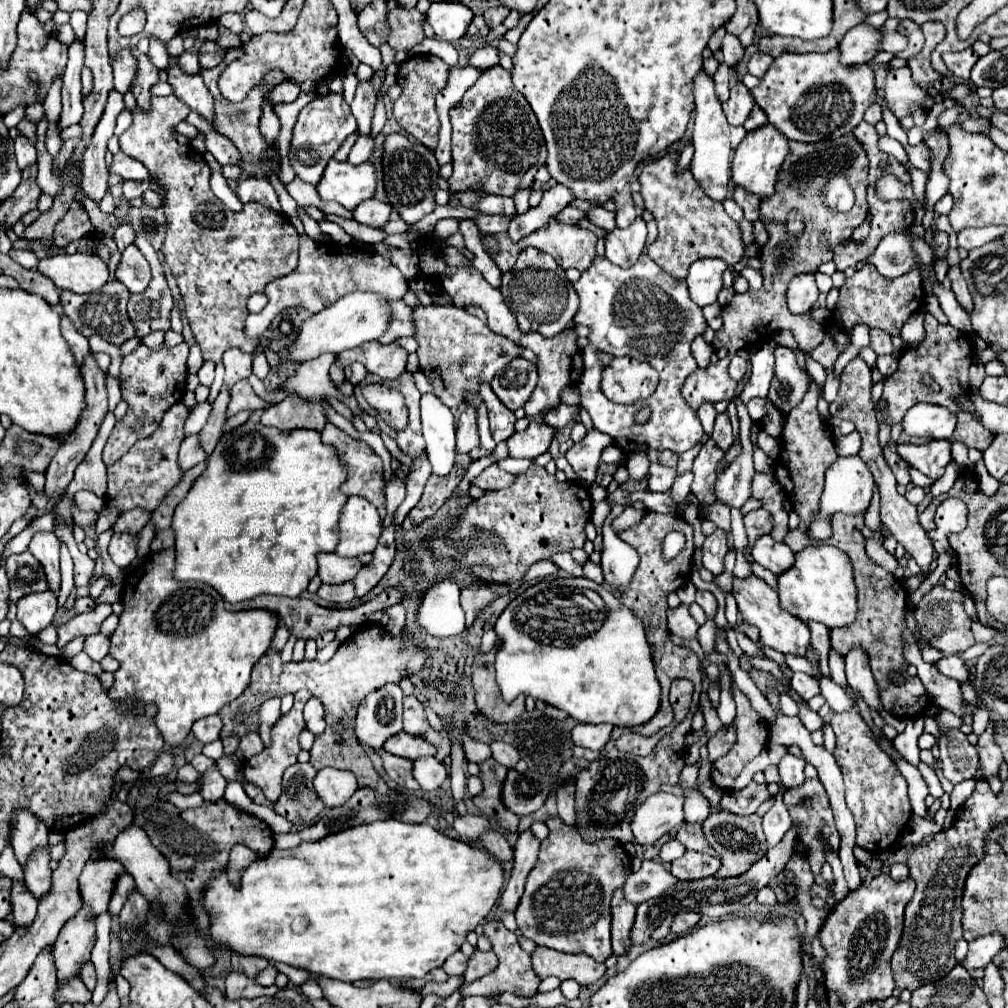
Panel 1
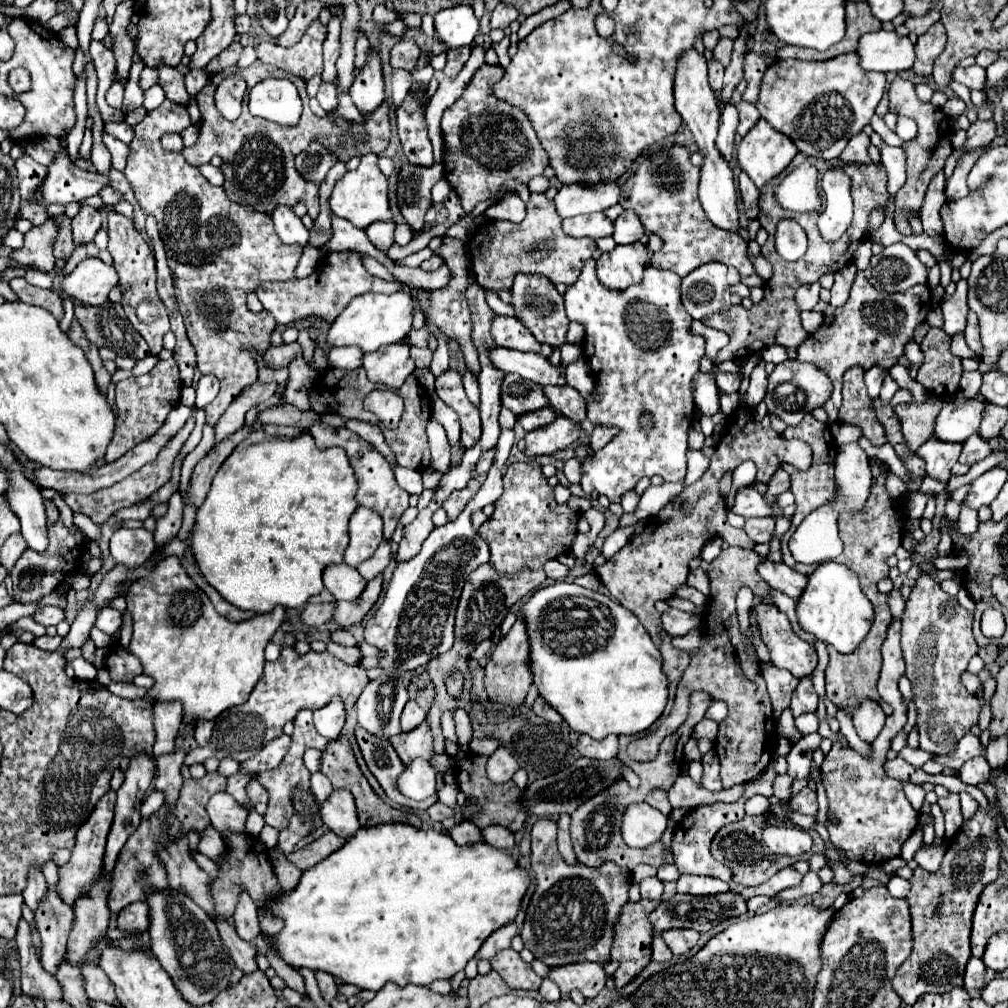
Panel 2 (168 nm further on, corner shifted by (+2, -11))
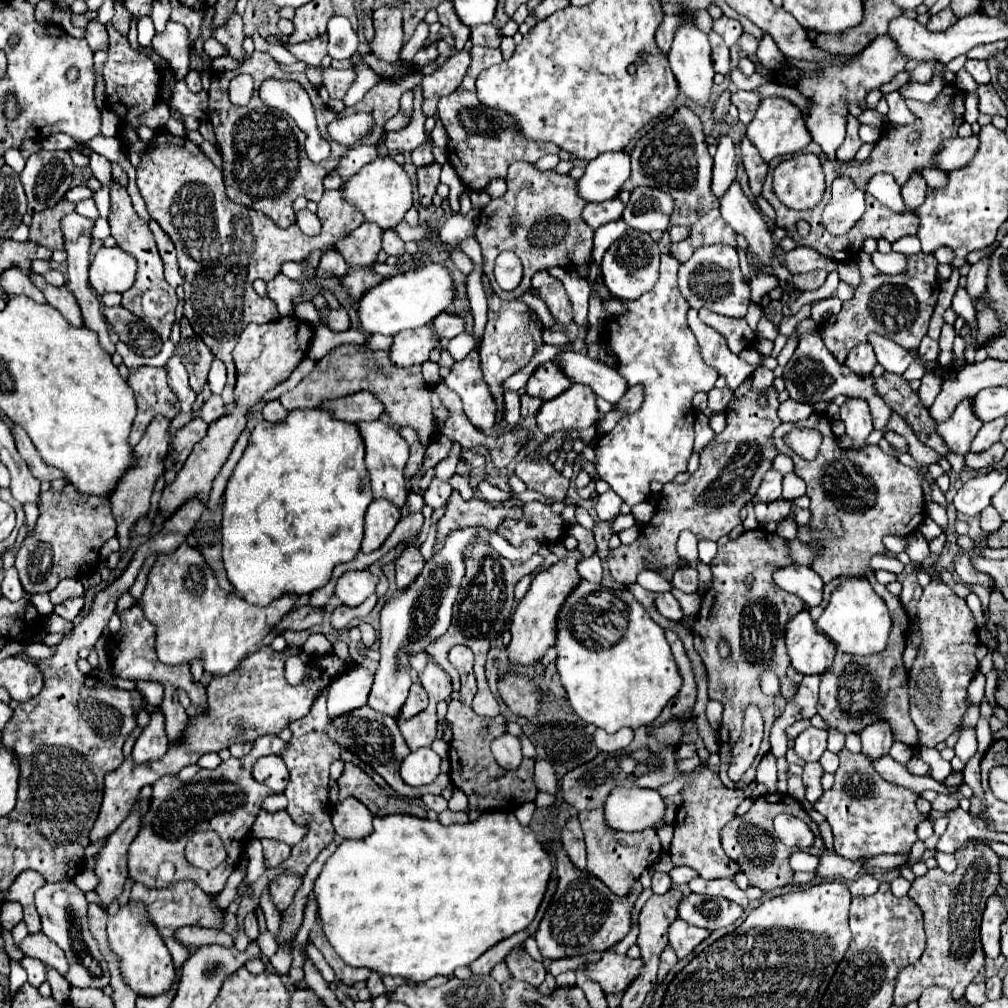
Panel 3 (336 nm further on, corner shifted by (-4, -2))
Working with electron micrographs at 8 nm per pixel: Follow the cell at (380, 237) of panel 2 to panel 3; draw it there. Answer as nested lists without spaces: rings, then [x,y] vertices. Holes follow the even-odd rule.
[[[385,229],[383,231],[383,251],[387,255],[395,255],[395,257],[405,255],[405,243],[401,241],[401,237],[397,235],[395,229]]]

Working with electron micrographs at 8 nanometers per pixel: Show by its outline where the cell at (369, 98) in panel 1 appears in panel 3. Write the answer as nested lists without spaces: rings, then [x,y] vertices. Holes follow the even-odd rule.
[[[381,7],[373,11],[375,37],[369,43],[369,51],[387,63],[399,59],[401,43],[403,43],[403,27],[401,27],[401,11],[397,7]]]

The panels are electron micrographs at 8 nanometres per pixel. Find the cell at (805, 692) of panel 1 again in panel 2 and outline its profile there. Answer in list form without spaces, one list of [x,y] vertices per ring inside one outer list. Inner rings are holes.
[[[803,678],[793,692],[791,698],[791,712],[793,716],[801,716],[805,712],[815,712],[817,710],[817,694],[813,690],[813,682],[809,678]]]

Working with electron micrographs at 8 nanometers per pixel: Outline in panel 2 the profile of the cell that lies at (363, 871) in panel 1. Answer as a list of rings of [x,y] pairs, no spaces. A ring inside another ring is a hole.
[[[385,824],[385,826],[373,826],[373,828],[359,828],[355,836],[347,838],[345,846],[341,850],[335,850],[329,858],[319,862],[319,866],[313,866],[303,872],[301,882],[293,892],[283,892],[275,902],[269,906],[269,914],[283,918],[285,928],[281,934],[271,938],[273,946],[277,948],[279,956],[291,964],[291,966],[305,966],[309,970],[325,970],[333,976],[343,978],[347,984],[355,984],[361,990],[381,990],[387,982],[395,982],[397,986],[429,986],[433,980],[447,980],[453,978],[457,972],[461,972],[467,962],[477,954],[481,944],[501,926],[511,924],[519,912],[521,900],[531,884],[531,878],[525,868],[521,868],[513,856],[505,850],[493,848],[487,842],[477,842],[469,846],[457,846],[447,834],[437,832],[437,830],[423,830],[423,828],[413,828],[409,824]]]

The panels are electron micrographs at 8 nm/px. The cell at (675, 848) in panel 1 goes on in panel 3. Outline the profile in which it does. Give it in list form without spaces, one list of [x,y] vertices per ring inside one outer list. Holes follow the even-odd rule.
[[[673,867],[673,871],[669,873],[669,877],[673,879],[673,883],[683,885],[683,883],[689,883],[691,877],[697,877],[697,873],[693,869],[687,869],[687,867]]]

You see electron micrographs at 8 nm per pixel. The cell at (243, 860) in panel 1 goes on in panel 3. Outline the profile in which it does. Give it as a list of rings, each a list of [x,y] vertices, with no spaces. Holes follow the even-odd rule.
[[[247,913],[243,929],[245,929],[245,933],[247,933],[247,937],[249,937],[251,941],[255,941],[255,939],[257,939],[259,929],[257,929],[257,915],[255,915],[255,913]]]

